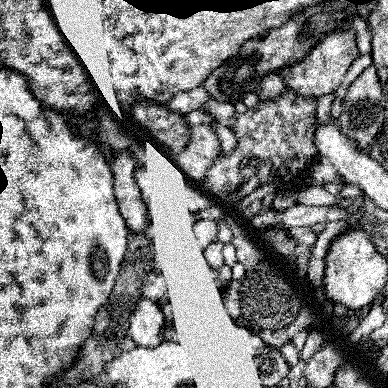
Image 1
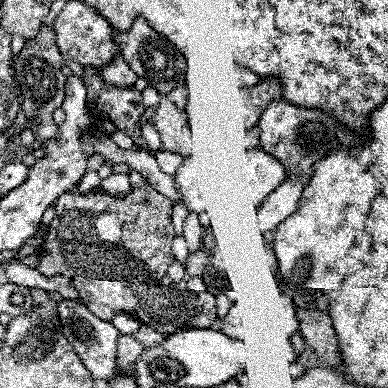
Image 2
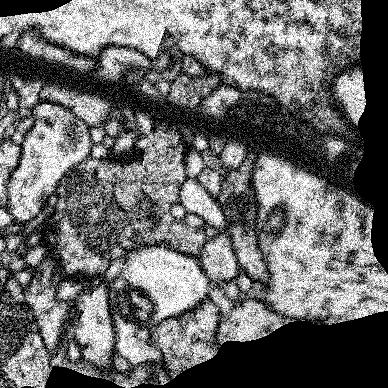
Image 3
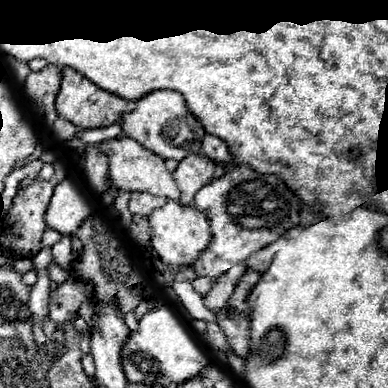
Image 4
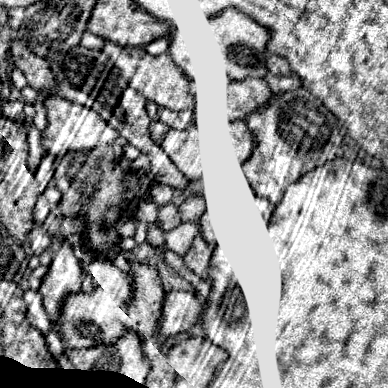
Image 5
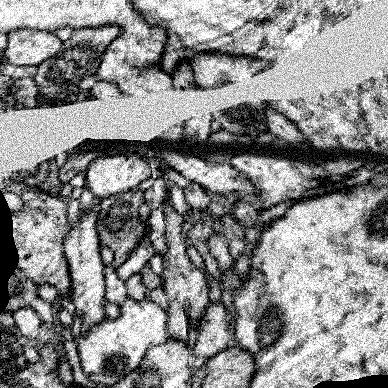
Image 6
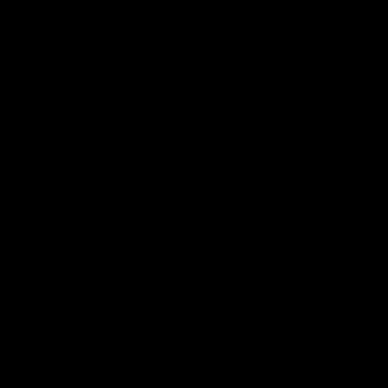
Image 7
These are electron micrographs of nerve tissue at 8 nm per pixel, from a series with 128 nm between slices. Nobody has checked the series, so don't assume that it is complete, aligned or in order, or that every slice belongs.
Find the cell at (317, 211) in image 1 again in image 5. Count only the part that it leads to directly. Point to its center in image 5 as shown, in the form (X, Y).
(10, 191)

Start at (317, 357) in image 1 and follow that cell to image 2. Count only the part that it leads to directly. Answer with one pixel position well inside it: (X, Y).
(95, 341)

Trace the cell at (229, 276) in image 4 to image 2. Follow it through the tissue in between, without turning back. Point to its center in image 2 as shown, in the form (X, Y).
(282, 203)

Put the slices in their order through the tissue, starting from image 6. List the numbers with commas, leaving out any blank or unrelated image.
6, 5, 4, 3, 2, 1

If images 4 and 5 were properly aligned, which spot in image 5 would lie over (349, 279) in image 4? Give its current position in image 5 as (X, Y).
(353, 222)

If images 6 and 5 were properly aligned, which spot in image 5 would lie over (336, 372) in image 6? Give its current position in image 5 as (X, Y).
(309, 368)

